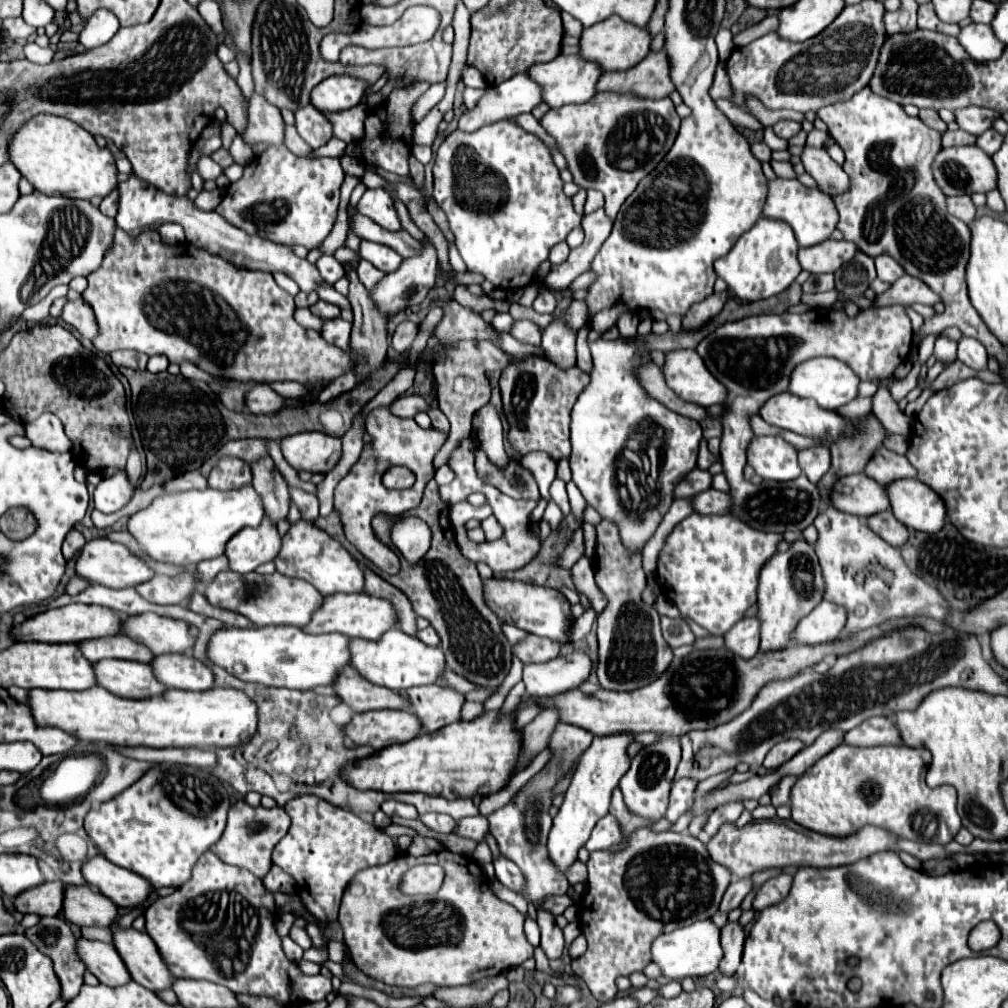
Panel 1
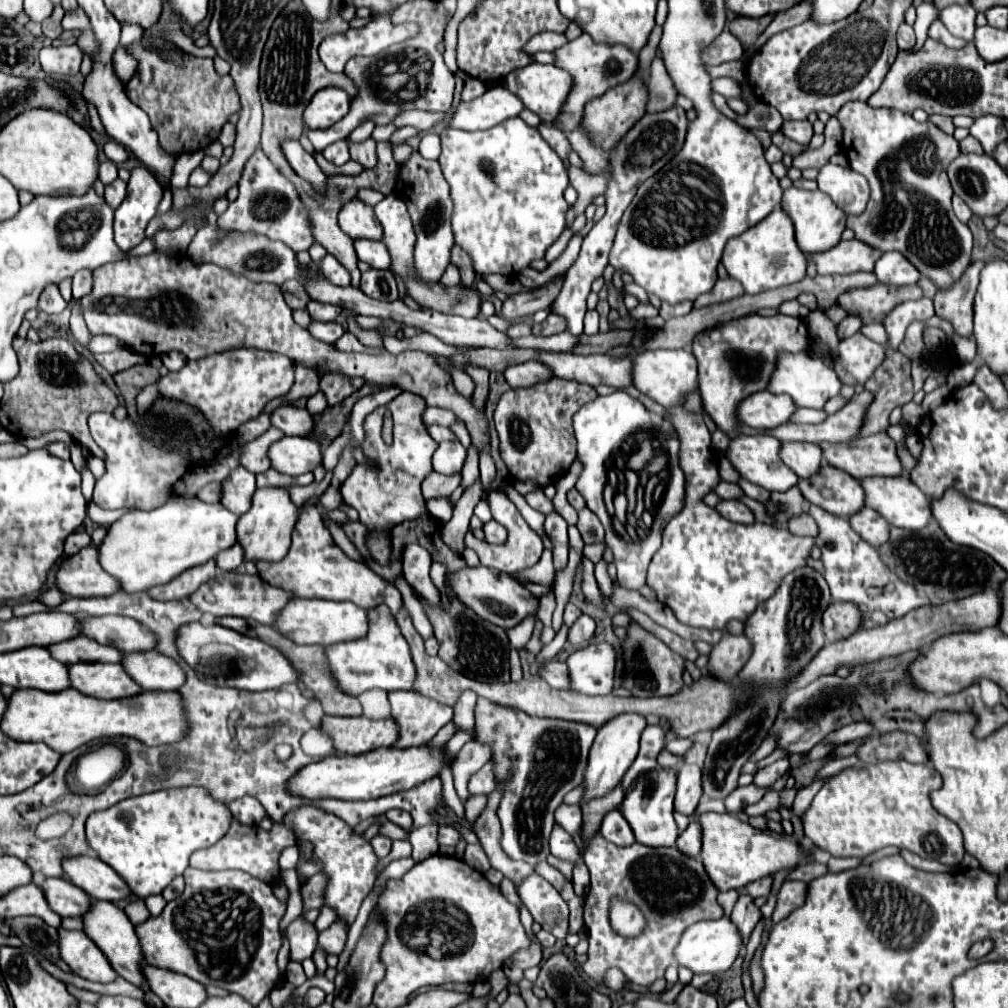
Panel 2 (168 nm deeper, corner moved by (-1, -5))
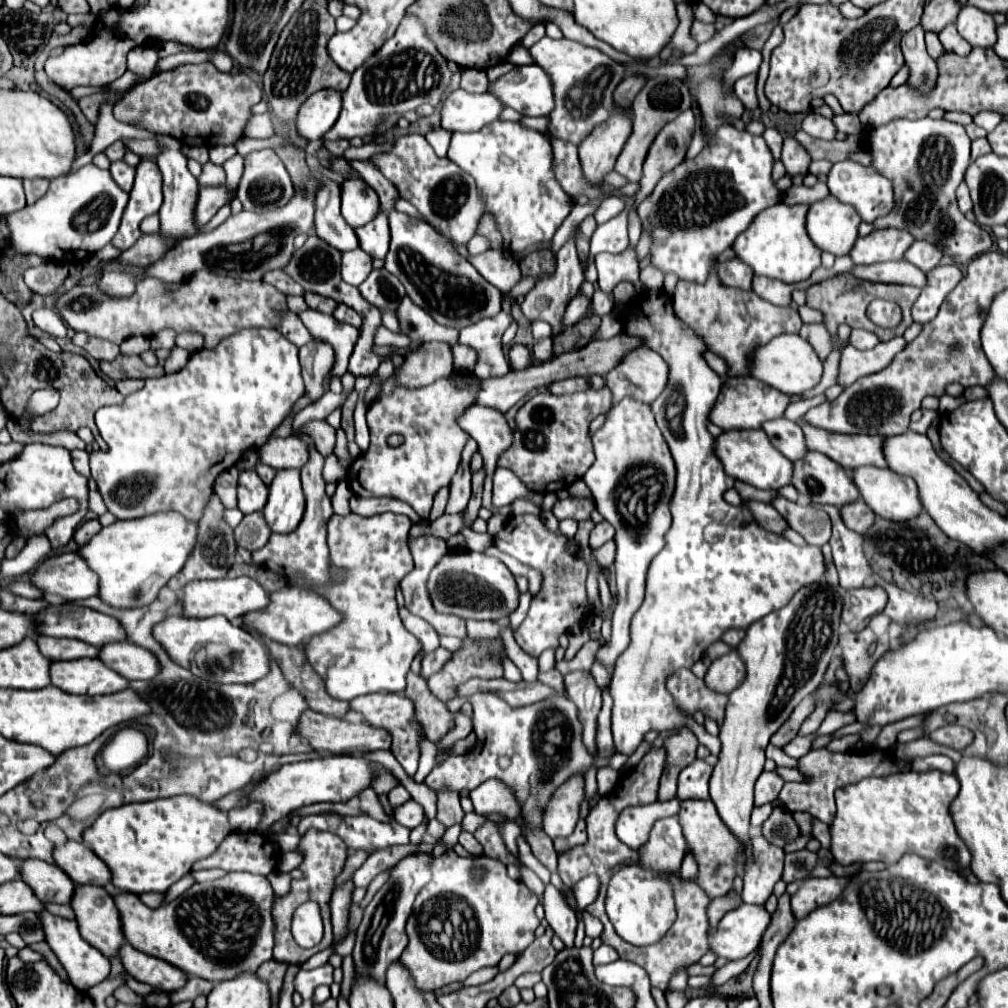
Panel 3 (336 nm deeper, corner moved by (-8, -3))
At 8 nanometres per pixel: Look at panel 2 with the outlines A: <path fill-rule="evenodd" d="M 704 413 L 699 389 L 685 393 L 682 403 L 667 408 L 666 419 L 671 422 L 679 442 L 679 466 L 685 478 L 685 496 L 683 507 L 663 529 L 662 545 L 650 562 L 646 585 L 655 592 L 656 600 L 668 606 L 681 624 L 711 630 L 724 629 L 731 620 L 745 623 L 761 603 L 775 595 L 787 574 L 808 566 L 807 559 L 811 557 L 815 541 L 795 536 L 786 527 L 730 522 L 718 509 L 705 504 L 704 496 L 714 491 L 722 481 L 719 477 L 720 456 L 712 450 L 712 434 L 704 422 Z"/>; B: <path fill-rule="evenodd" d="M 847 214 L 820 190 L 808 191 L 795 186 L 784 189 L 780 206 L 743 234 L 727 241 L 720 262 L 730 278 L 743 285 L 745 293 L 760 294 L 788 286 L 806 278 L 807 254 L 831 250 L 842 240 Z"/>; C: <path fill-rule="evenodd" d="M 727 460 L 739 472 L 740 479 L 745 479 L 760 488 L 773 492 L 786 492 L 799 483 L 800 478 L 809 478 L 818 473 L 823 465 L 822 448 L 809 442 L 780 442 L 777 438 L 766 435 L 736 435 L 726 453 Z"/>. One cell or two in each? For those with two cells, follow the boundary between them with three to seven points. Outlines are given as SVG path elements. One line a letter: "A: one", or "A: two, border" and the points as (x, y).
A: one
B: two, border (780, 206), (792, 221), (796, 244), (805, 255)
C: two, border (782, 442), (778, 449), (778, 455), (799, 479)

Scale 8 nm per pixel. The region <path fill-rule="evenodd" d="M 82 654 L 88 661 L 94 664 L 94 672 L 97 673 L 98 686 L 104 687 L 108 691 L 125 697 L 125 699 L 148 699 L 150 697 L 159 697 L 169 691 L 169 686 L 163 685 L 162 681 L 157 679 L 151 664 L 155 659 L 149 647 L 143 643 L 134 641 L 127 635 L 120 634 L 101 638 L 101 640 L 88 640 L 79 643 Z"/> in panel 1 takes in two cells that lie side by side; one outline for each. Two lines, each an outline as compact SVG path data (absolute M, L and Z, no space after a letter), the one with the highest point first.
M124 634L101 638L101 640L83 641L79 643L79 647L82 654L93 664L110 659L153 664L155 659L155 655L149 647Z
M121 659L102 660L94 664L94 672L97 673L98 686L125 699L148 699L169 691L169 686L157 679L151 664Z

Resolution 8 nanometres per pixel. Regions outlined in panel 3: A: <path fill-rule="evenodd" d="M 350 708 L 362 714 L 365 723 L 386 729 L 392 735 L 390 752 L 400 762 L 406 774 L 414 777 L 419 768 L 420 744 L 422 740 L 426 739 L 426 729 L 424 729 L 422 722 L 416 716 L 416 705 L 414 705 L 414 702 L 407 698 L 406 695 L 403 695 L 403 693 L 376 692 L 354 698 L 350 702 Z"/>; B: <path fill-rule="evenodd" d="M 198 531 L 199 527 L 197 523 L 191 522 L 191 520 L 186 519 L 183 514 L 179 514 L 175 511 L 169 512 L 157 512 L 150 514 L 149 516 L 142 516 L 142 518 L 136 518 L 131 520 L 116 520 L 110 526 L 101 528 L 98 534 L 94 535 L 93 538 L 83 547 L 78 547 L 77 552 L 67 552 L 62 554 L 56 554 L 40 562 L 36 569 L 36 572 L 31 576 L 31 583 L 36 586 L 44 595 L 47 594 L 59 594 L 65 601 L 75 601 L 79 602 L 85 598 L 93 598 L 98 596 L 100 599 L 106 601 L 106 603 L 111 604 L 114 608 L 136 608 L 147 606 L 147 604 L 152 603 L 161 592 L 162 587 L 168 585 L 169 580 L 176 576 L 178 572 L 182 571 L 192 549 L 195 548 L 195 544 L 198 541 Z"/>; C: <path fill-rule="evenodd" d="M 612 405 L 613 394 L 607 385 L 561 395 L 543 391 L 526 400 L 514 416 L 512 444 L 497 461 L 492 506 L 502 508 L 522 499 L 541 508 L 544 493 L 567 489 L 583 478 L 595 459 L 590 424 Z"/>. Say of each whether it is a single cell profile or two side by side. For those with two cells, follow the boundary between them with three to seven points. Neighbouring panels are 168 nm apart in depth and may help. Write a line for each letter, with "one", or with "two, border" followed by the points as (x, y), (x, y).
A: one
B: two, border (77, 551), (98, 577), (98, 595)
C: two, border (497, 467), (502, 466), (509, 469), (528, 487), (543, 494)

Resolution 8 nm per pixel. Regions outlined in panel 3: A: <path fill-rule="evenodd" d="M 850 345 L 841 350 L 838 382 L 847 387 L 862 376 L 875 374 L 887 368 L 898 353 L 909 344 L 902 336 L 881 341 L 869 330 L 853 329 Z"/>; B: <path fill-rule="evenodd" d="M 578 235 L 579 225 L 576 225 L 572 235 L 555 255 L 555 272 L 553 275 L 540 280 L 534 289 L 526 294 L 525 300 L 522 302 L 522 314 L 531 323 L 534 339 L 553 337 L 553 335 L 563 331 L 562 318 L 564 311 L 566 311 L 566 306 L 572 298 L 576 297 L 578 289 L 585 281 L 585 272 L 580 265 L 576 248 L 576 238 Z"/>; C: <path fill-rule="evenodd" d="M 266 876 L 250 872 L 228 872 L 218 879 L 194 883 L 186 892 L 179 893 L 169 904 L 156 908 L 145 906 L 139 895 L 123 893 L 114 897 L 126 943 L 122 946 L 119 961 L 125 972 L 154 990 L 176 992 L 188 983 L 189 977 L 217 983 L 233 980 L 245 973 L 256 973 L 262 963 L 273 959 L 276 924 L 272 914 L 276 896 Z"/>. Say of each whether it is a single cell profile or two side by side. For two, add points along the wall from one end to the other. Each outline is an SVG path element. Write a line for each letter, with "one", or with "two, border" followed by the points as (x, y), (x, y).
A: two, border (881, 341), (871, 348), (863, 350), (857, 349), (850, 344)
B: two, border (530, 322), (533, 319), (545, 320), (550, 324), (553, 334)
C: two, border (126, 942), (129, 942), (138, 950), (148, 955), (153, 955), (179, 967), (189, 976)

